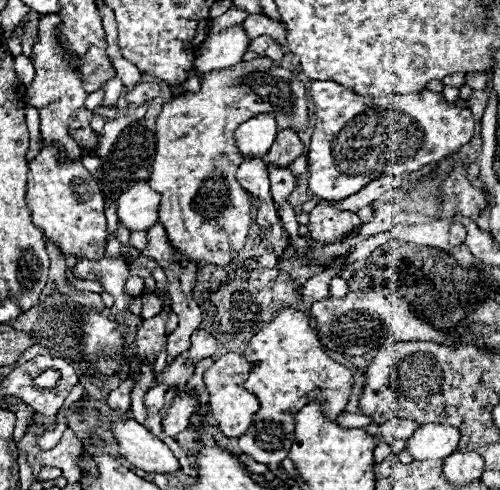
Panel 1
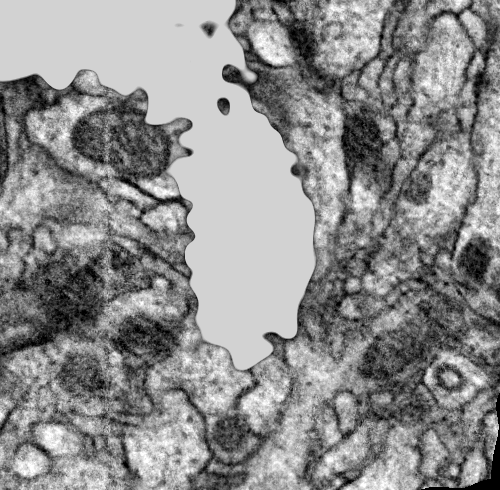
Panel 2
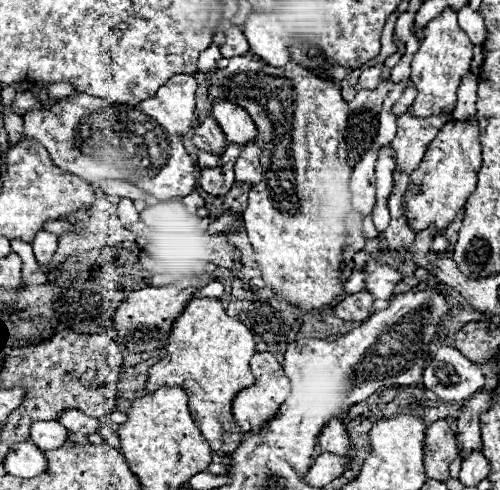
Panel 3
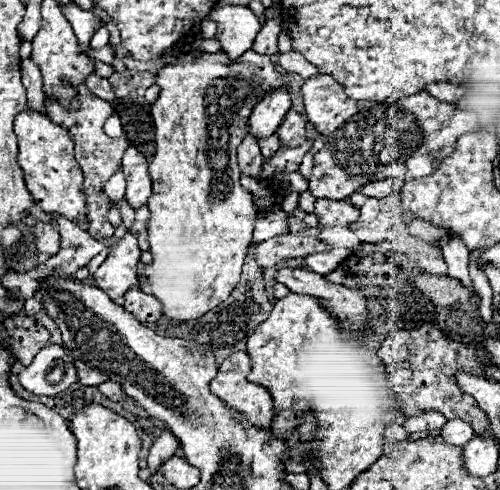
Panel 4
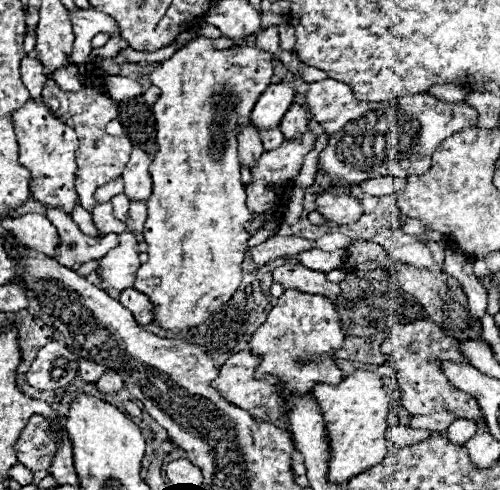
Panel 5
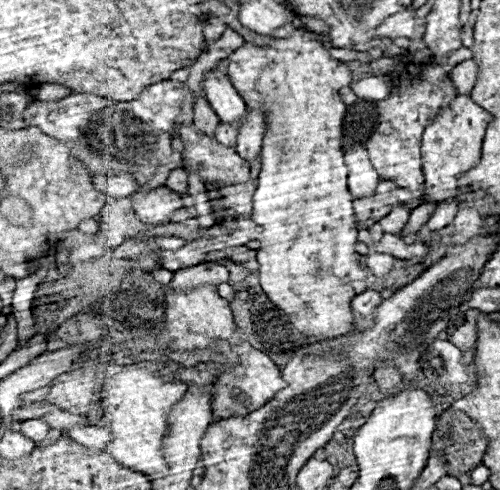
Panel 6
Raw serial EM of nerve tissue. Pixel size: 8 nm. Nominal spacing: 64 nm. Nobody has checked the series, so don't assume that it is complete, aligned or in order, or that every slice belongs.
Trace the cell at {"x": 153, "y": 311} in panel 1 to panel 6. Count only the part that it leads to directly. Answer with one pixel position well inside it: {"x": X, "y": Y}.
{"x": 364, "y": 308}

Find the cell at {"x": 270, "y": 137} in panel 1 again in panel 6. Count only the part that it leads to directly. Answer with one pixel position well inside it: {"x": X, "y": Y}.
{"x": 219, "y": 92}

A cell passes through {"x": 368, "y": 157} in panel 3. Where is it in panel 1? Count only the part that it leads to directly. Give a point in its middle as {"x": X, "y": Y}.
{"x": 138, "y": 207}

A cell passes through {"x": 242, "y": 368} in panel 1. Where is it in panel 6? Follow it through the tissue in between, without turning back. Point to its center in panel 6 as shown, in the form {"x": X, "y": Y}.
{"x": 253, "y": 381}

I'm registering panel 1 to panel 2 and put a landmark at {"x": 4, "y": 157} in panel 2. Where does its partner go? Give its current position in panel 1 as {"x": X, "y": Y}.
{"x": 495, "y": 157}

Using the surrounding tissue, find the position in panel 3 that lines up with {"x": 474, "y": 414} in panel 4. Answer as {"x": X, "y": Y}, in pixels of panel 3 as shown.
{"x": 25, "y": 414}

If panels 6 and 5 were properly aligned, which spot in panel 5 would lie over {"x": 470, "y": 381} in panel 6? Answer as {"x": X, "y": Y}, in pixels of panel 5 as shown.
{"x": 29, "y": 381}

